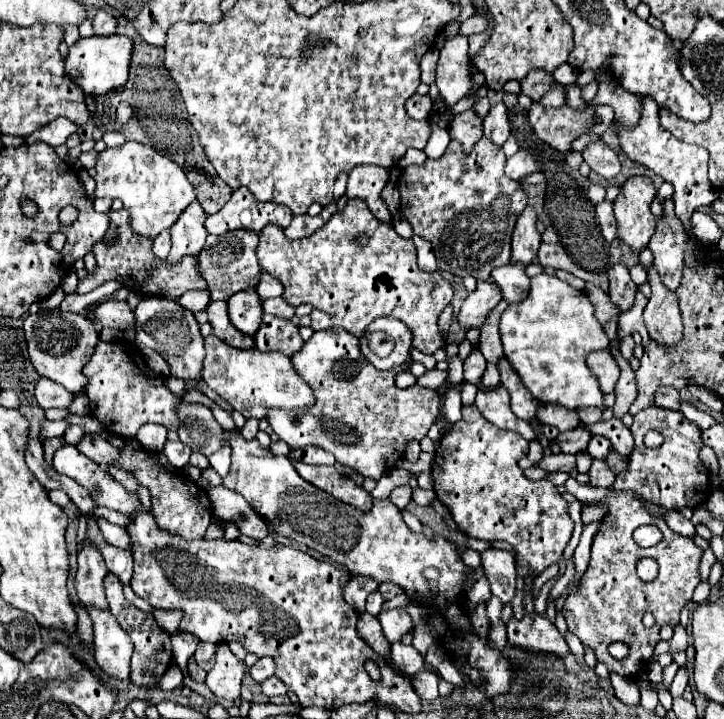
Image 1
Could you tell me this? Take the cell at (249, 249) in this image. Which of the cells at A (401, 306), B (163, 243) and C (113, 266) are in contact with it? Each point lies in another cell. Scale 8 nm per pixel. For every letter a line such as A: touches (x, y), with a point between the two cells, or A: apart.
A: touches (256, 254)
B: apart
C: touches (200, 273)

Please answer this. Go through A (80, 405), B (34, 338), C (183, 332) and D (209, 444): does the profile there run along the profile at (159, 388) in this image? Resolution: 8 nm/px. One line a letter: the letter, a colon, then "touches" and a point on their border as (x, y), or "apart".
A: touches (89, 401)
B: touches (86, 364)
C: touches (136, 344)
D: touches (177, 414)

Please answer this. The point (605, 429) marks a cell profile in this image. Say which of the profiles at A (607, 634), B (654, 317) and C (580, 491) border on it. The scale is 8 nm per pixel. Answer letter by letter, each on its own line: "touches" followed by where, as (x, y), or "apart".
A: touches (633, 442)
B: apart
C: apart

